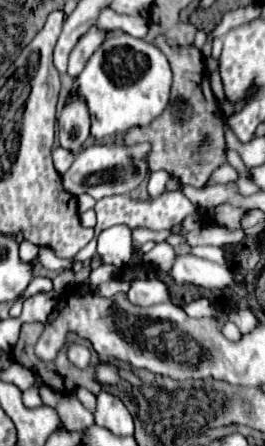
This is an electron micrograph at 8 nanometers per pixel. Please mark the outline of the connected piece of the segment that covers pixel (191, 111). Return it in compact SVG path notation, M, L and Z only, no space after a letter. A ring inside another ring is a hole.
M163 37L155 41L155 45L167 55L171 69L173 69L173 87L171 87L171 101L167 109L163 111L161 117L157 117L153 123L147 127L135 127L125 133L125 143L127 145L137 145L143 141L151 143L151 153L149 153L149 169L165 169L171 177L177 177L183 185L191 187L205 187L207 177L221 165L225 163L225 123L221 117L221 109L217 105L217 99L209 87L209 73L203 61L201 51L195 47L169 47ZM203 137L211 139L211 145L195 157L195 145Z

